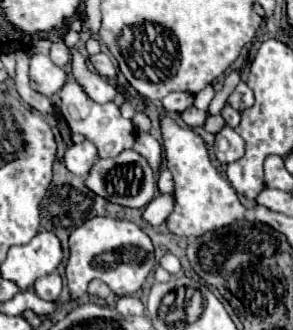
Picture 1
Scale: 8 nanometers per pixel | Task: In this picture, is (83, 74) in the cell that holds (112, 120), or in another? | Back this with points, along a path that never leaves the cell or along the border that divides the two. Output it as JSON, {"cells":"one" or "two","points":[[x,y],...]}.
{"cells":"two","points":[[72,80],[76,81],[84,89],[84,92],[86,92],[86,94],[92,100],[94,100],[94,102],[105,104],[106,102],[113,101]]}

